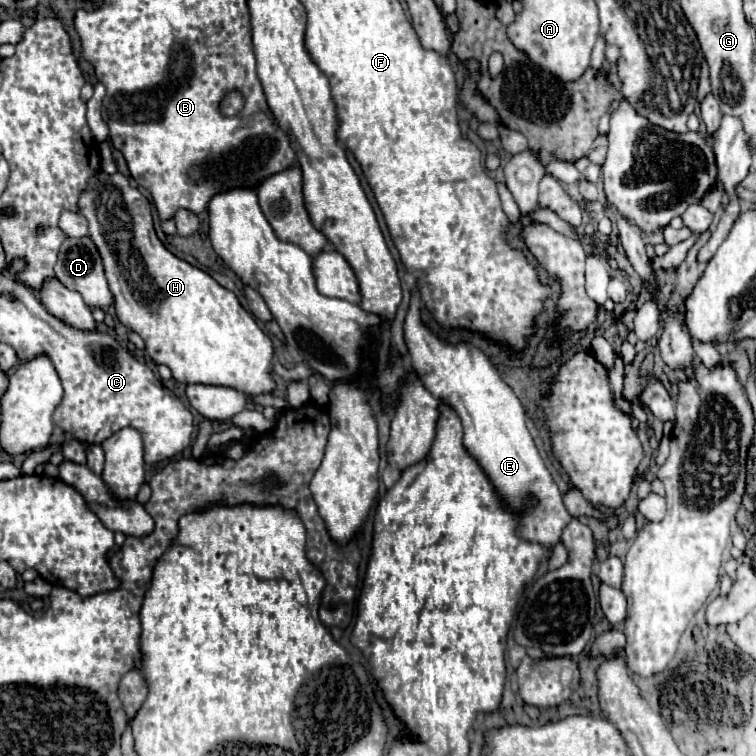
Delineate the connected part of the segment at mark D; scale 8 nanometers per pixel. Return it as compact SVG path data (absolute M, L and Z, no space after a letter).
M84 236L84 238L66 238L60 252L58 252L58 262L56 262L56 278L70 290L76 290L82 294L84 302L90 308L106 308L114 302L110 290L108 290L108 282L104 276L104 266L102 266L102 258L94 246L94 242Z

